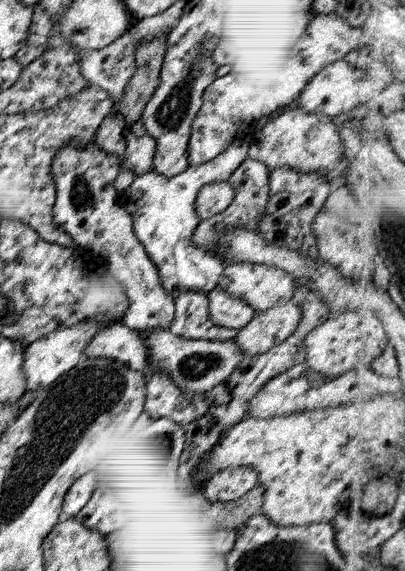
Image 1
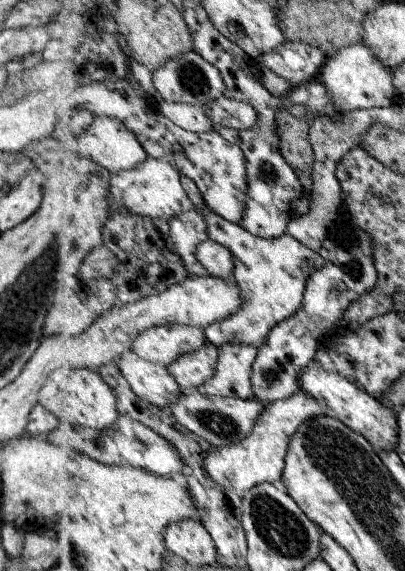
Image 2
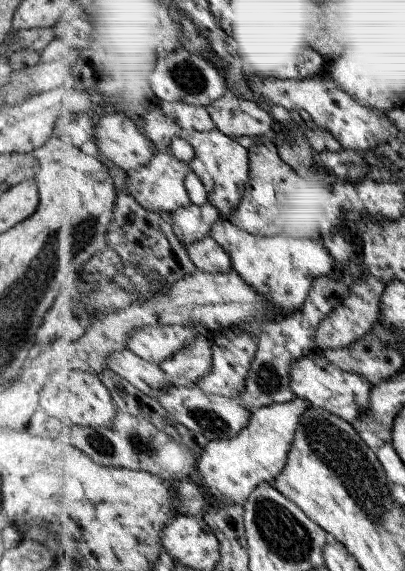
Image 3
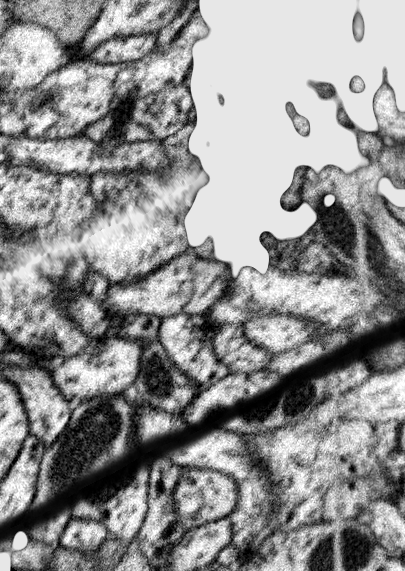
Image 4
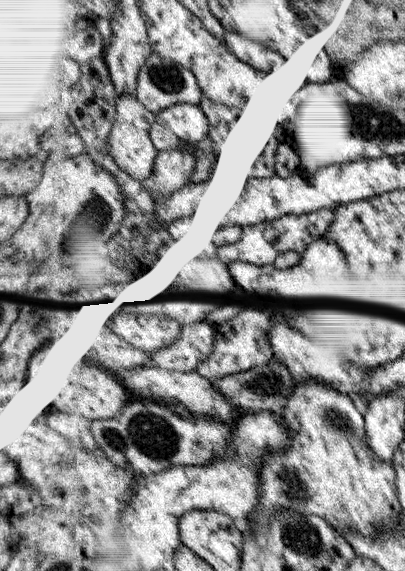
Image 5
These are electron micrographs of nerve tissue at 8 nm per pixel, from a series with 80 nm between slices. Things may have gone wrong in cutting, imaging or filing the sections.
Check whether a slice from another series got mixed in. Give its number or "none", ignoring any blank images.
none

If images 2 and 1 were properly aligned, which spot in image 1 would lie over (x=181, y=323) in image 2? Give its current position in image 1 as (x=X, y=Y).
(x=249, y=265)

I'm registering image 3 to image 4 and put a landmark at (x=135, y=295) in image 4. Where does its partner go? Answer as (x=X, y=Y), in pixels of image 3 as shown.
(x=284, y=309)

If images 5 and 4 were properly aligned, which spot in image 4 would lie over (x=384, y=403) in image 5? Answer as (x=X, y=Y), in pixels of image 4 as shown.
(x=49, y=397)

